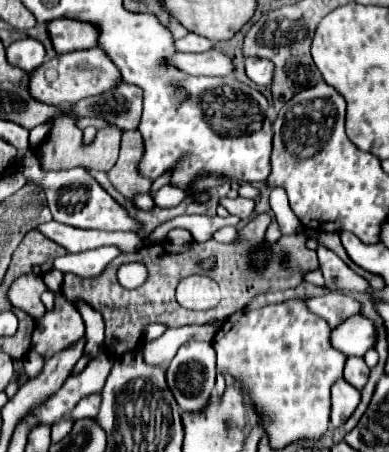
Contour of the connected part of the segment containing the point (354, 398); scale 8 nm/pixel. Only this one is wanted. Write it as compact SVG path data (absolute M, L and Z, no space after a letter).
M337 380L331 386L331 426L341 426L357 408L361 394L347 380Z

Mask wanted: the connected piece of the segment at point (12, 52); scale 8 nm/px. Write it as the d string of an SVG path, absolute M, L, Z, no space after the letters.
M21 38L7 48L7 62L25 72L35 70L43 62L43 58L45 58L45 48L35 38Z

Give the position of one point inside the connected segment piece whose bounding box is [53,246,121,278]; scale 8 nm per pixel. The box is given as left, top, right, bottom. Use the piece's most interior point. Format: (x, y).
(89, 263)

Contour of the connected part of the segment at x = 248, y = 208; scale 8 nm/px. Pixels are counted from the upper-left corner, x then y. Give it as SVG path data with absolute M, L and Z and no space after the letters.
M241 196L235 198L235 200L225 198L221 204L227 208L229 214L239 216L241 220L247 220L247 218L253 216L253 200L249 200L249 198L241 198Z

